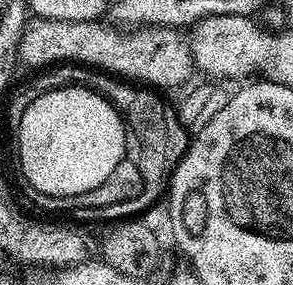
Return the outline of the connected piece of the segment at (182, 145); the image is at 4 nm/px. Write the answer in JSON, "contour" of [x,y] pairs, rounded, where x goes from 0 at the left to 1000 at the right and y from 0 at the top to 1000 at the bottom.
{"contour":[[[181,225],[143,242],[140,260],[113,288],[116,333],[154,330],[167,316],[212,316],[232,302],[287,302],[297,316],[328,316],[386,368],[413,404],[437,467],[468,495],[468,540],[461,565],[485,607],[485,670],[444,709],[392,716],[372,726],[338,726],[314,740],[331,779],[410,782],[416,772],[481,758],[553,691],[570,642],[587,628],[590,596],[614,575],[618,554],[642,526],[652,495],[648,460],[631,460],[625,432],[604,418],[604,400],[546,344],[539,319],[498,309],[481,295],[457,295],[437,281],[416,281],[382,260],[334,253],[300,232],[273,225]]]}

